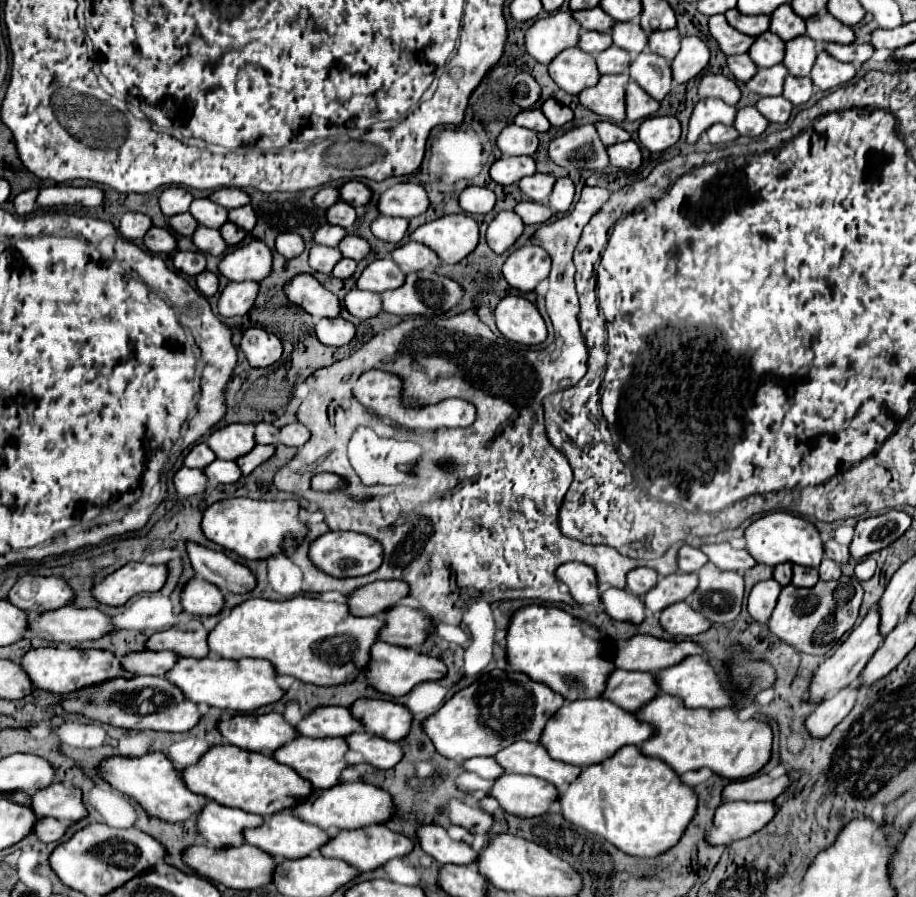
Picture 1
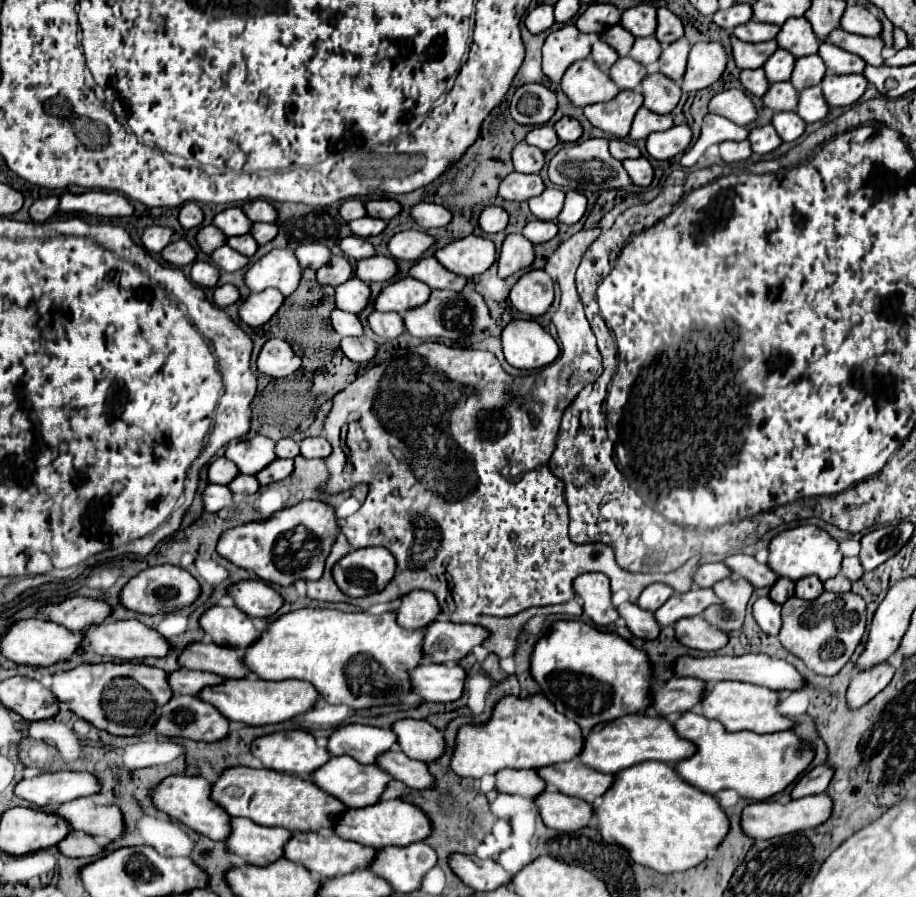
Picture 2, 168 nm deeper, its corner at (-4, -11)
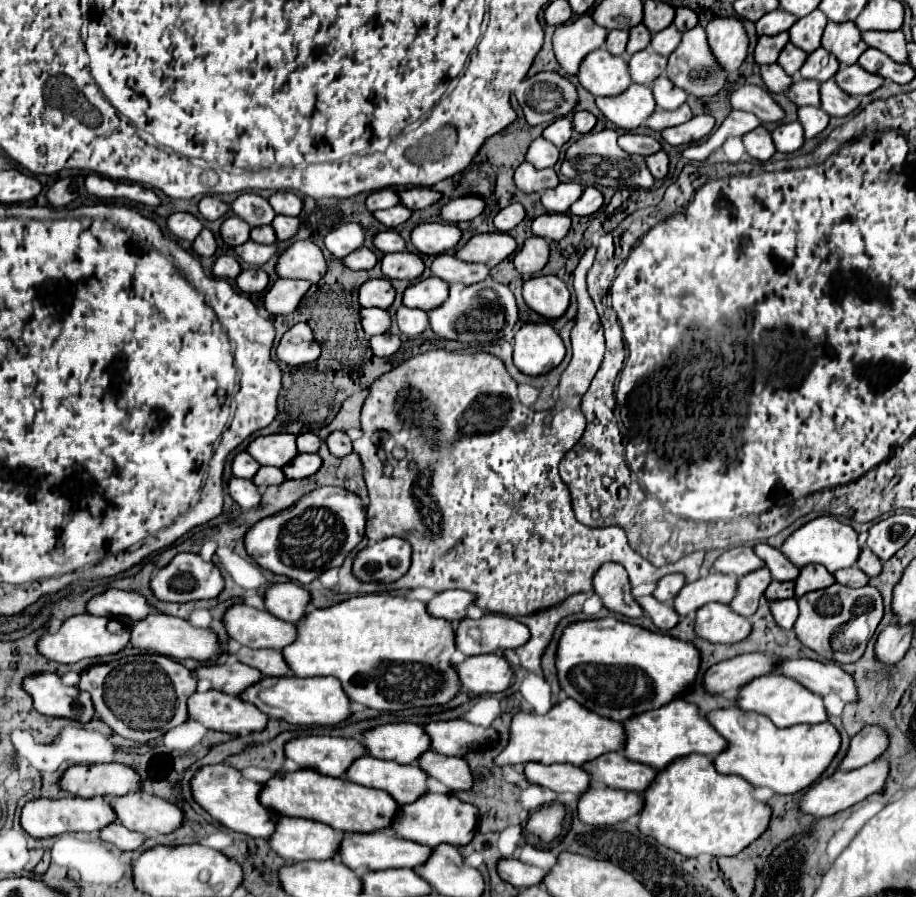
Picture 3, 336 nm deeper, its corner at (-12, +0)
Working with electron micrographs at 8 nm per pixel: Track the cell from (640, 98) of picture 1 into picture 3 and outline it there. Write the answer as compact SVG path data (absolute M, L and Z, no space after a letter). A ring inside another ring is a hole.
M682 104L682 106L676 108L676 110L656 110L656 112L646 120L646 126L652 128L652 130L656 130L656 132L660 132L660 130L664 130L664 128L668 128L668 126L674 126L674 124L678 126L678 124L686 122L690 116L692 116L692 112L690 112L688 104Z

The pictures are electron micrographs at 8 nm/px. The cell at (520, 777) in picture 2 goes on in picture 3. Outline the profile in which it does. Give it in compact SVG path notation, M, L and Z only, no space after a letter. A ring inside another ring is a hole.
M528 762L524 764L524 776L528 782L536 782L554 792L582 794L590 786L590 776L572 764Z

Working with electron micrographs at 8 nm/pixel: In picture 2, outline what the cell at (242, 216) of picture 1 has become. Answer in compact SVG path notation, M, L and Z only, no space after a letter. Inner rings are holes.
M254 223L252 227L252 237L258 241L258 245L266 245L278 235L278 227L274 223Z

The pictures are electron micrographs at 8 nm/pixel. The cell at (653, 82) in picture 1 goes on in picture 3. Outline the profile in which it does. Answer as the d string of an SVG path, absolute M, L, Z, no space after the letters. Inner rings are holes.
M658 76L654 82L652 82L652 90L654 90L654 100L656 100L656 106L660 110L676 110L680 104L686 102L688 98L688 92L678 88L668 76Z

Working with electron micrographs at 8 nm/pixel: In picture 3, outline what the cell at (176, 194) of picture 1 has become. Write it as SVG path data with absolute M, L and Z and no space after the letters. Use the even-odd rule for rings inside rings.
M204 196L198 202L198 212L206 218L206 220L218 220L220 216L224 216L228 210L228 204L224 204L222 200L218 200L216 196Z

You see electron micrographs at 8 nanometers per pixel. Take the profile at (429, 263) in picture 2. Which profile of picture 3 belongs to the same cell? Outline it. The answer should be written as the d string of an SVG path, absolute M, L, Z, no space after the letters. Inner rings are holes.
M440 254L432 260L432 266L430 266L430 272L438 278L442 278L444 282L448 284L454 284L454 282L460 282L460 284L474 284L474 282L480 282L488 276L490 268L486 264L468 264L468 262L462 262L458 258L454 258L452 254Z

